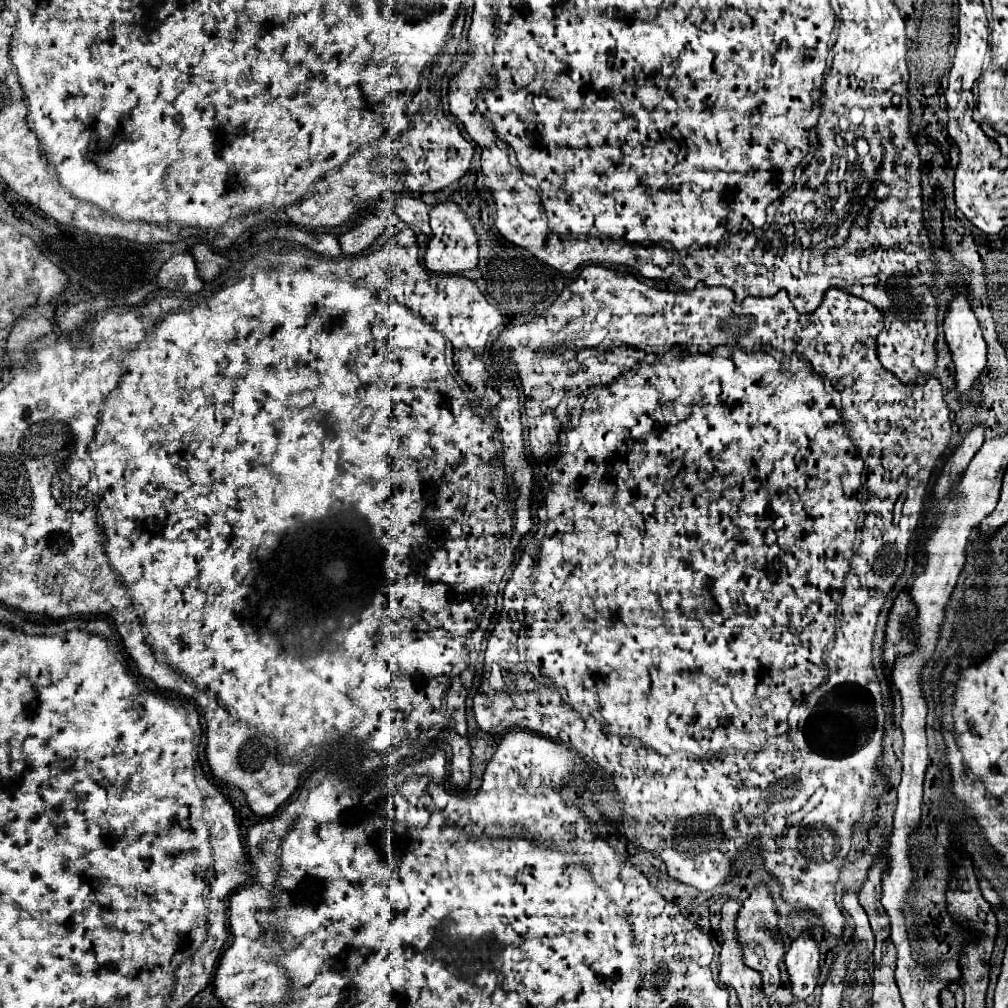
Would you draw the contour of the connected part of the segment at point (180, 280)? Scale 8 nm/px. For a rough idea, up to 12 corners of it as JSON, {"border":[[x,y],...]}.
{"border":[[189,253],[165,261],[159,287],[197,293],[203,281]]}

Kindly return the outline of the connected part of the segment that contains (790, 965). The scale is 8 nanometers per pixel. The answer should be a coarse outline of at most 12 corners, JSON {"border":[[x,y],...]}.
{"border":[[803,931],[787,949],[793,993],[819,983],[819,943]]}

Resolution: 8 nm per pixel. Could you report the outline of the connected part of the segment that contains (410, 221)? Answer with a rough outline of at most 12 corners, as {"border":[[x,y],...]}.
{"border":[[399,197],[395,211],[407,225],[427,233],[429,207],[415,197]]}

